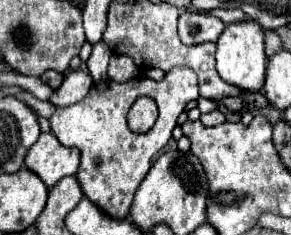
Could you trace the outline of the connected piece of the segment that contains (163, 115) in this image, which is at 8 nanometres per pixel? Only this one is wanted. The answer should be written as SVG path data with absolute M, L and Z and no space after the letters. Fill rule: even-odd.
M178 67L170 69L162 81L136 77L126 83L116 83L110 79L94 83L80 103L56 109L56 113L50 117L50 127L64 147L80 149L82 157L76 177L84 195L112 219L126 219L132 197L146 177L148 169L152 167L152 159L170 141L176 119L184 111L186 103L196 99L198 95L196 73L188 67ZM138 95L152 97L158 103L160 111L154 127L146 133L132 133L126 123L126 113L138 99Z

